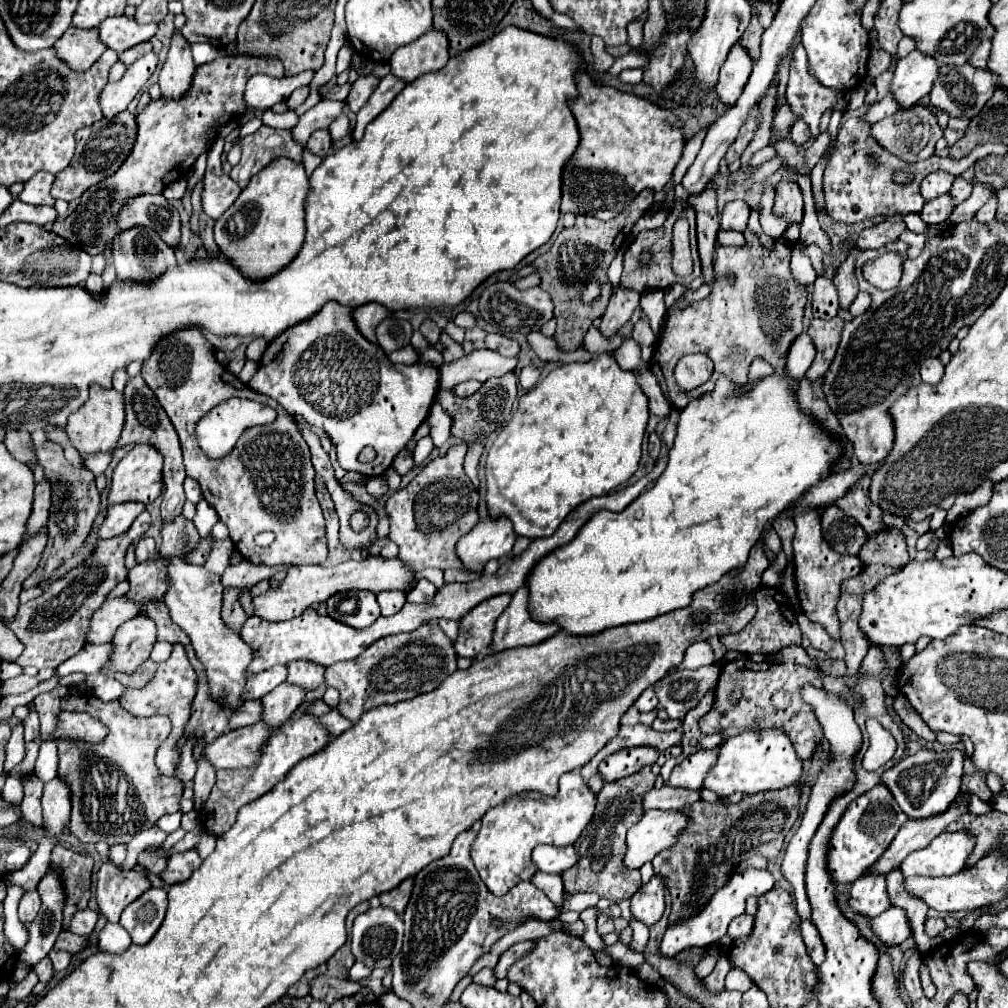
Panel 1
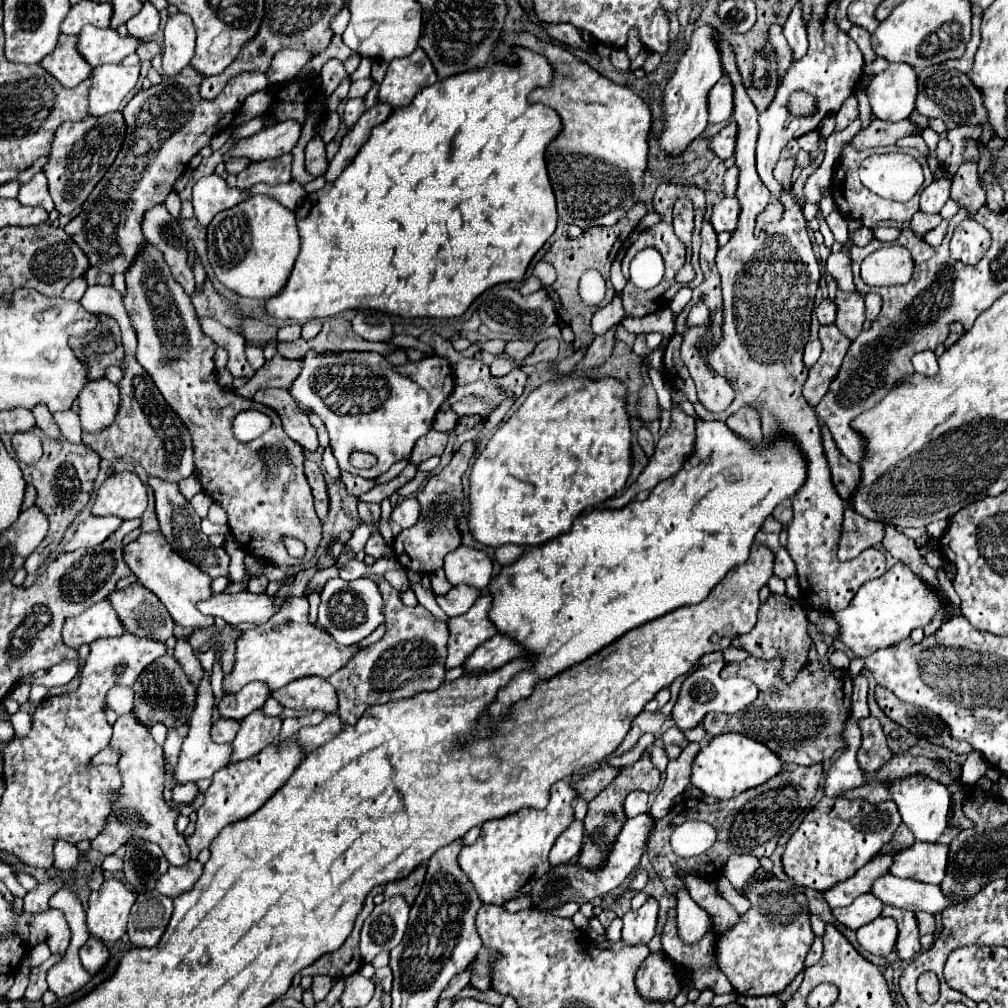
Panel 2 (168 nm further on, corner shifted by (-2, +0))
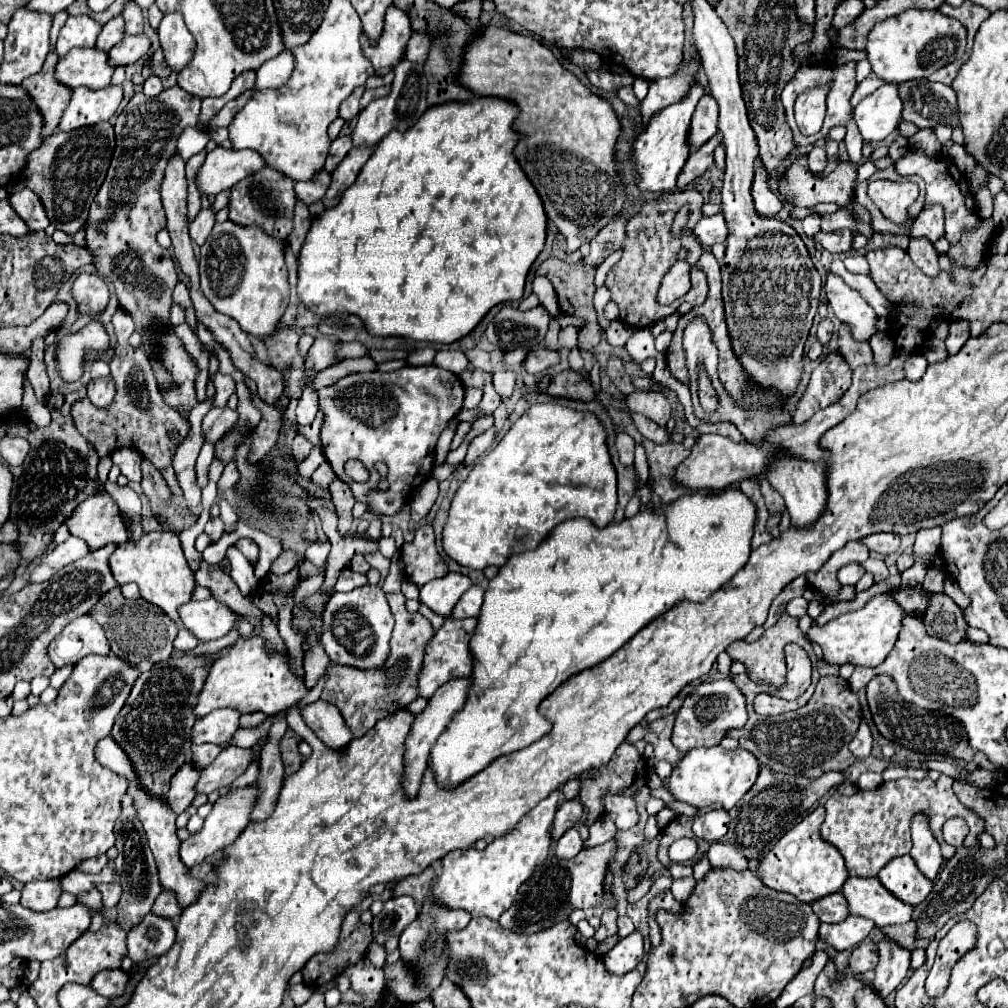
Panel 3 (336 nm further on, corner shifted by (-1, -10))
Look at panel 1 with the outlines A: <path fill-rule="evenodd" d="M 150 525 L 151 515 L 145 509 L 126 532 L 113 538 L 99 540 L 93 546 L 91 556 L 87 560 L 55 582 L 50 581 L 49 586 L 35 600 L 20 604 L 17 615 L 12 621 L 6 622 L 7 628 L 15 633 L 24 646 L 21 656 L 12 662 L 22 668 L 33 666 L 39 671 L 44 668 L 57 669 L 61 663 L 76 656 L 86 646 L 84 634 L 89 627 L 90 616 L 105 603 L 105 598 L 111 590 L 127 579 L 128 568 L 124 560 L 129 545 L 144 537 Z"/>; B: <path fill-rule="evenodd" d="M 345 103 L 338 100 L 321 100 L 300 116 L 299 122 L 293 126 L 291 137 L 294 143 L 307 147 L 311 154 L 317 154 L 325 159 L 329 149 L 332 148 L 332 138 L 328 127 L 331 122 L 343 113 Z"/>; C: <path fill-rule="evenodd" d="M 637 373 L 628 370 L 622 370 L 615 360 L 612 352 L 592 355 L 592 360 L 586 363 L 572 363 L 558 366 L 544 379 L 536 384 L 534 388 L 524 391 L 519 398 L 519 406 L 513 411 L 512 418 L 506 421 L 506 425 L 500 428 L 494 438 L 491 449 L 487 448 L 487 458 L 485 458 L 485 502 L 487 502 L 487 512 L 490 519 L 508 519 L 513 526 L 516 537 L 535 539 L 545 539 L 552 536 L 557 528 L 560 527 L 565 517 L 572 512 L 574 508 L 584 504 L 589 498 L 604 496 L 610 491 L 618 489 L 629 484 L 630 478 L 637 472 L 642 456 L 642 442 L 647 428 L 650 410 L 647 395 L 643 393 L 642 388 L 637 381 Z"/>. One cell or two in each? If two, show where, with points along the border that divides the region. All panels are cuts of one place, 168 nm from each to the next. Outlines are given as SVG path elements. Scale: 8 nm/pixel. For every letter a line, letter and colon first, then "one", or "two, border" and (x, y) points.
A: one
B: two, border (327, 129), (317, 129), (308, 138), (306, 143)
C: one

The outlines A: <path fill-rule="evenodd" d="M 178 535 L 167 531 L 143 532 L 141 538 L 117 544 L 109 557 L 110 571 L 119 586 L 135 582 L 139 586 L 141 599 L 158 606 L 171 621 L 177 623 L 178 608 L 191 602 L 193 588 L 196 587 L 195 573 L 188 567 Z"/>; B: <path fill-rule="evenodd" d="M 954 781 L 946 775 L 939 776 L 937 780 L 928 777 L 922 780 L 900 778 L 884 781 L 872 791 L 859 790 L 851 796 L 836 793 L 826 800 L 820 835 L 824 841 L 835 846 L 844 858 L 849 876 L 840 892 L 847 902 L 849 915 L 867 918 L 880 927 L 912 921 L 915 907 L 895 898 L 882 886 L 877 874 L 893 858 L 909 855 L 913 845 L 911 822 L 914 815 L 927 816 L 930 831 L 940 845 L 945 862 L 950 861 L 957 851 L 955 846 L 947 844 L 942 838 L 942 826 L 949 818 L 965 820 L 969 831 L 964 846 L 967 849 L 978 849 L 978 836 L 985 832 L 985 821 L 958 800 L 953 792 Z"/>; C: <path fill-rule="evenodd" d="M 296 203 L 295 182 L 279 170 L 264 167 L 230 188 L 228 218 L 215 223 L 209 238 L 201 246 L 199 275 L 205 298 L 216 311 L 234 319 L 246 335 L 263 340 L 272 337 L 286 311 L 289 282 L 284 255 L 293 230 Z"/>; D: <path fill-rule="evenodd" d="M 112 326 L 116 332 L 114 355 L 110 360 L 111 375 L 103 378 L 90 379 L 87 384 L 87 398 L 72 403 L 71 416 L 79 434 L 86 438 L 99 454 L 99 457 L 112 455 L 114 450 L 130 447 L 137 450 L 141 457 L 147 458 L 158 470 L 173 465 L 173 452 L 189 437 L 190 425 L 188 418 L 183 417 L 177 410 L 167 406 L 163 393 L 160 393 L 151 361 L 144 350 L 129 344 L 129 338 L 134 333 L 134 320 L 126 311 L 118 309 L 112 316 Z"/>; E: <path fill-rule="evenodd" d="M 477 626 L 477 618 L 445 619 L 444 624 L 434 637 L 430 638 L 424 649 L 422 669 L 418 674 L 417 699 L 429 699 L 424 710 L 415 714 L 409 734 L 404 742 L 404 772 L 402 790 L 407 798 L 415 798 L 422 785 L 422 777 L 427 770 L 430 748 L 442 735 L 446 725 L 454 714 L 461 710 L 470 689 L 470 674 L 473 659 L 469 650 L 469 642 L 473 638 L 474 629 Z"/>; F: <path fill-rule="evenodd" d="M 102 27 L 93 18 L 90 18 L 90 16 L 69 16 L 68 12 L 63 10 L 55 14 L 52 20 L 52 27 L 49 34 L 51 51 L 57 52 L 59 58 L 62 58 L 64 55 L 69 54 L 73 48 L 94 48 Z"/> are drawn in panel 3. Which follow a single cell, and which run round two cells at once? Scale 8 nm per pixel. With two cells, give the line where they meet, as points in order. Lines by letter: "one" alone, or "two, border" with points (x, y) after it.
A: one
B: two, border (849, 875), (863, 876), (876, 877)
C: two, border (226, 219), (230, 219), (239, 225), (255, 225), (269, 235), (277, 237), (285, 244)
D: two, border (111, 374), (115, 394), (108, 406), (101, 408), (92, 403), (87, 396)
E: two, border (469, 677), (449, 679), (428, 698)
F: two, border (69, 16), (58, 32), (54, 44), (55, 50)

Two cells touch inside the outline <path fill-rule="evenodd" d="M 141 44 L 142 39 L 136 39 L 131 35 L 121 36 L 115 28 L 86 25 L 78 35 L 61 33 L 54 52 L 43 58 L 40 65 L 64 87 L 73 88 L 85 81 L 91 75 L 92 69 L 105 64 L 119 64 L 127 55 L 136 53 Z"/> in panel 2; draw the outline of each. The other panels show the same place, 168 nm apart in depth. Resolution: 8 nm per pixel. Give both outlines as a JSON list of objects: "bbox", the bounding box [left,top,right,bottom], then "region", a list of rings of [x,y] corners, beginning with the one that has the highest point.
[{"bbox":[78,25,142,69],"region":[[[86,25],[78,33],[78,49],[92,69],[105,64],[119,64],[129,54],[136,53],[142,39],[121,36],[115,28]]]},{"bbox":[40,33,92,88],"region":[[[61,33],[54,52],[40,62],[43,69],[66,88],[78,86],[92,73],[92,66],[80,55],[77,45],[78,35]]]}]

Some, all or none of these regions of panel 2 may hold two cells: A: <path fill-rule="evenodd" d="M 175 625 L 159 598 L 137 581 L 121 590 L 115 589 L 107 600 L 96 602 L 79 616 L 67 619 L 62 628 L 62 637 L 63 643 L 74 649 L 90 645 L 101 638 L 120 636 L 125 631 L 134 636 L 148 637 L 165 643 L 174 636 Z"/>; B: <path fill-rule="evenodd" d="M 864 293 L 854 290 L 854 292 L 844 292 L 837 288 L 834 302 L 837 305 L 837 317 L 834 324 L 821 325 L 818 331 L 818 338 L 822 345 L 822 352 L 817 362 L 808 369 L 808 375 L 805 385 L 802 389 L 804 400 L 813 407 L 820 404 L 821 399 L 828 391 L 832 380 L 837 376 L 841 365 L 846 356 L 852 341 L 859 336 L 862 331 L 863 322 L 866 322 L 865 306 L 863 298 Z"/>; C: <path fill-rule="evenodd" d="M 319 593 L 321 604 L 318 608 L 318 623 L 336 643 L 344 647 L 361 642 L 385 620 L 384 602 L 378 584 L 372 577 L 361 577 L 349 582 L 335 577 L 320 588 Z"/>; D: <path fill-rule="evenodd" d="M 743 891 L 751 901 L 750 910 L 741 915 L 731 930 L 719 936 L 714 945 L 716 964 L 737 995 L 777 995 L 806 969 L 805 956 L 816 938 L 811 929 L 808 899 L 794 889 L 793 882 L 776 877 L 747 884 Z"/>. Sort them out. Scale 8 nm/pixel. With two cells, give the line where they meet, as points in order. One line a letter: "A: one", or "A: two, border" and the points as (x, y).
A: two, border (108, 599), (110, 606), (126, 630)
B: two, border (834, 323), (842, 332), (851, 341)
C: one
D: one

